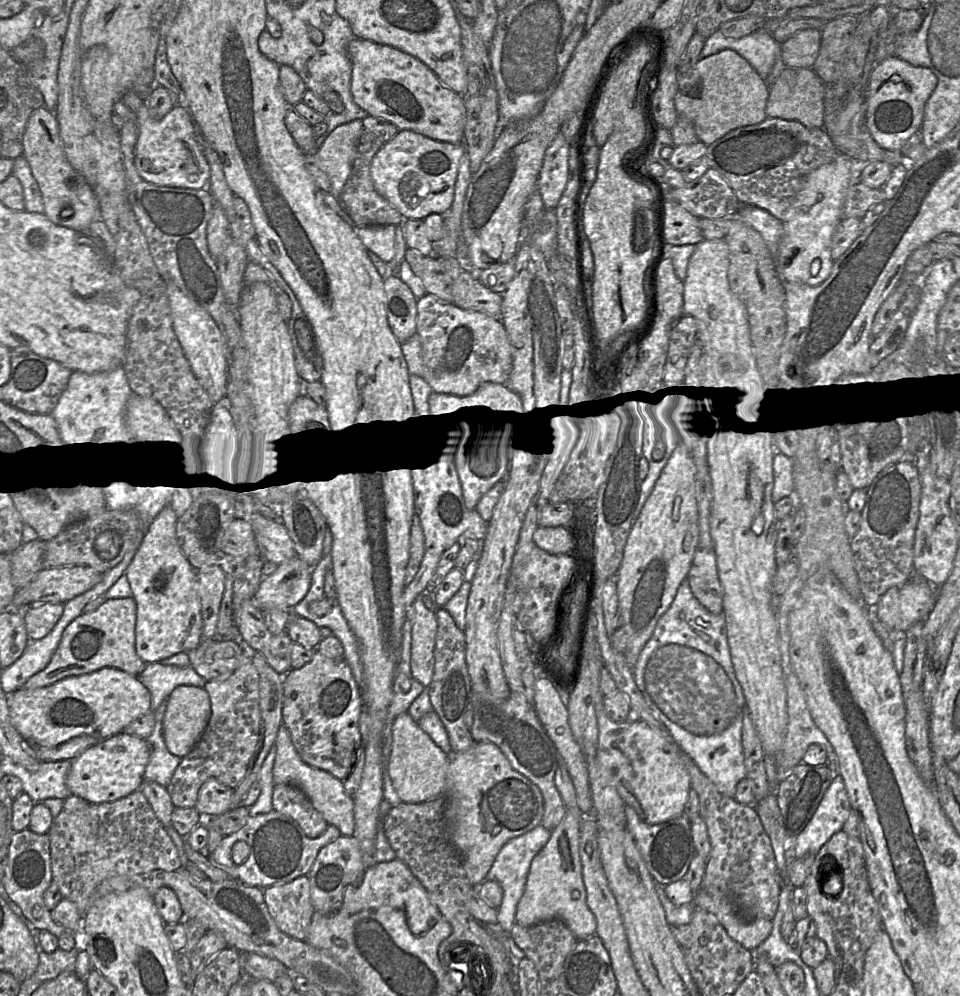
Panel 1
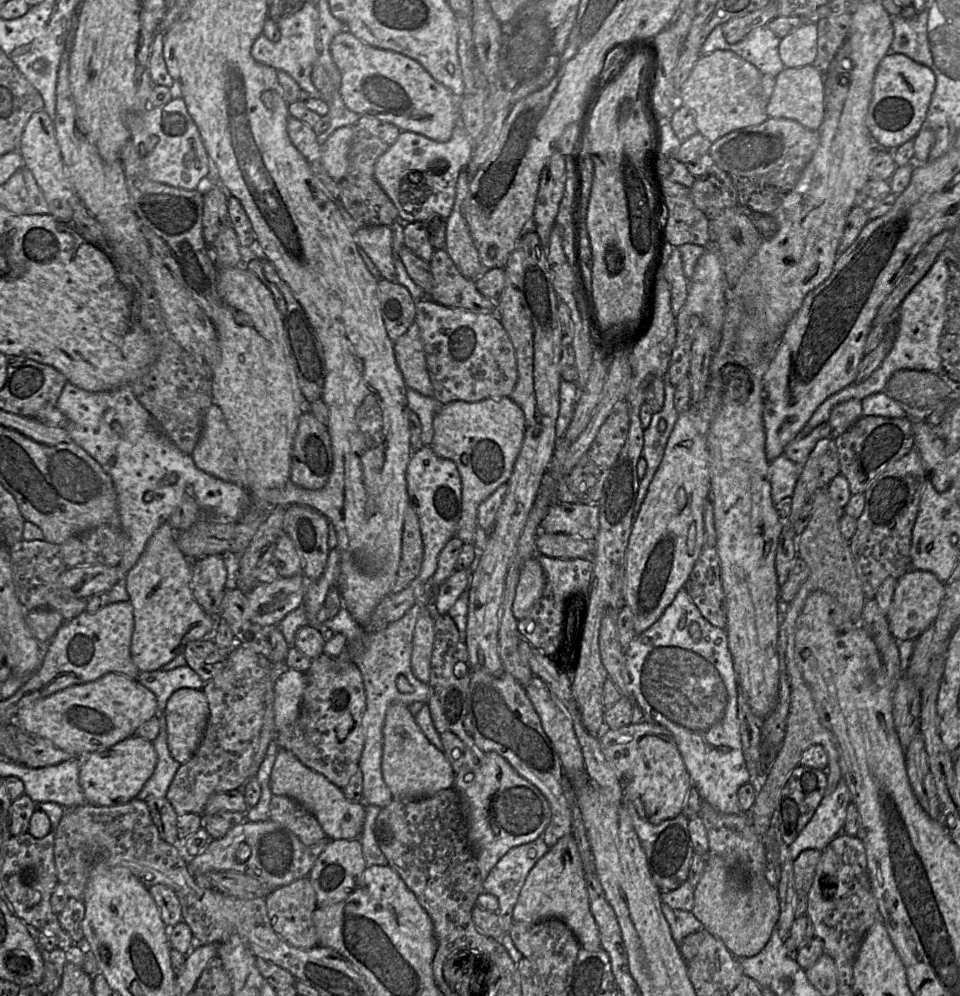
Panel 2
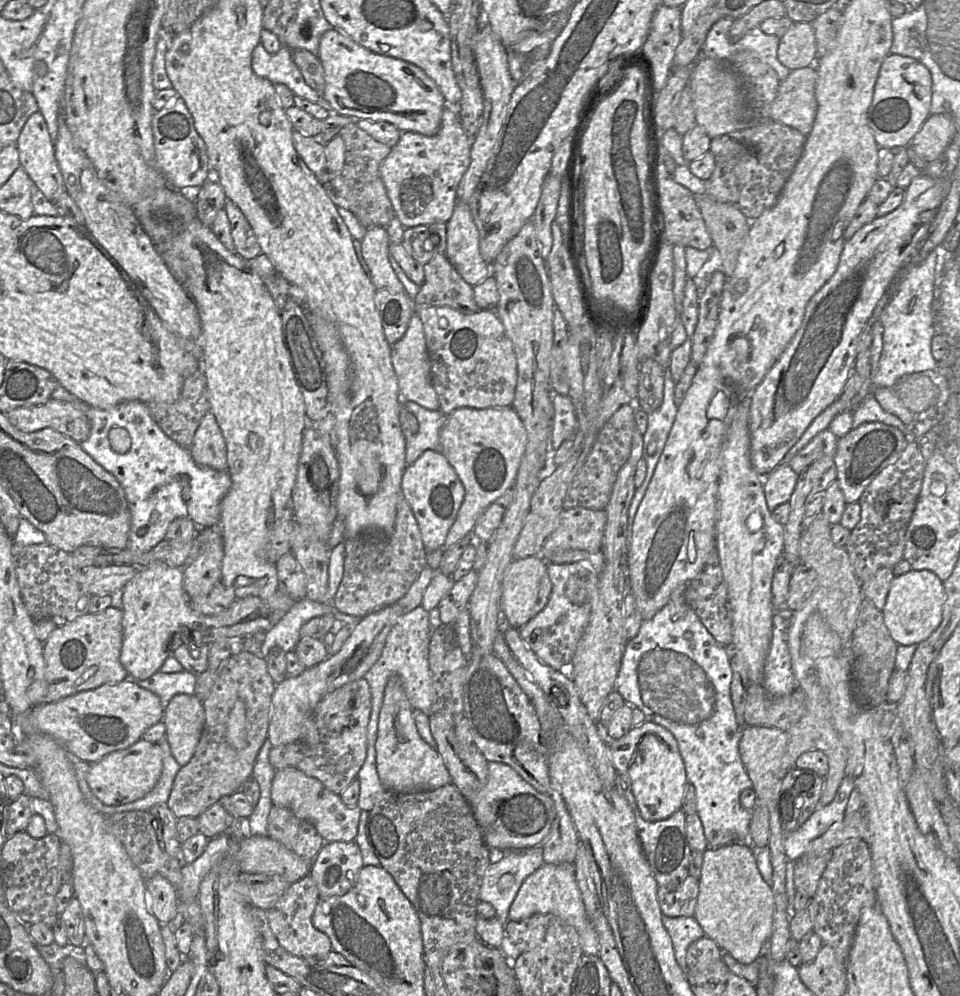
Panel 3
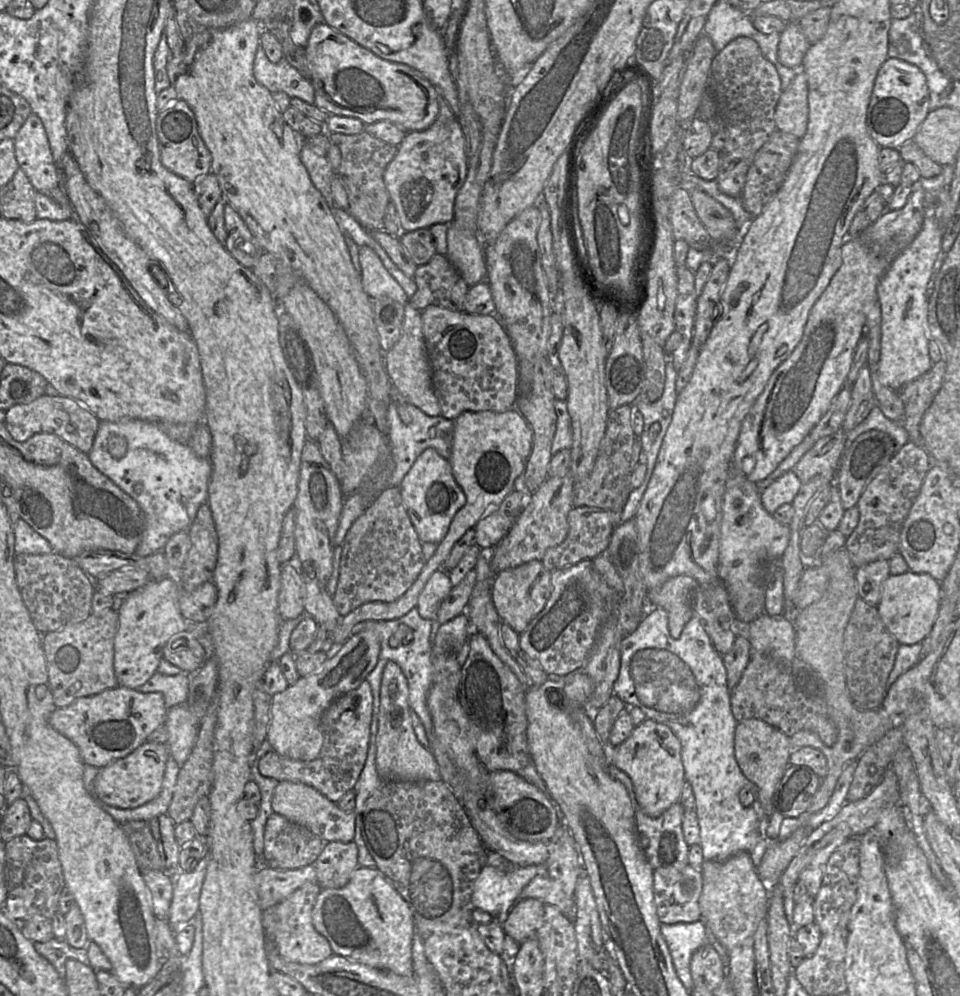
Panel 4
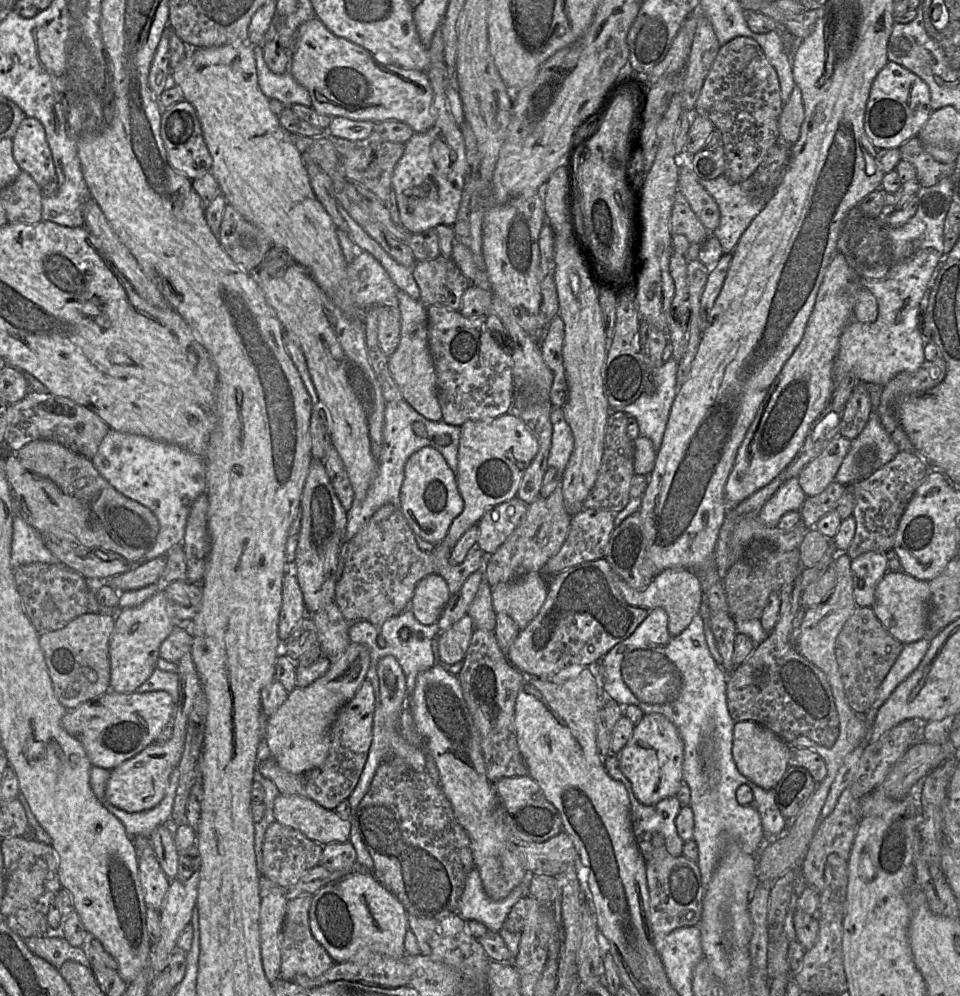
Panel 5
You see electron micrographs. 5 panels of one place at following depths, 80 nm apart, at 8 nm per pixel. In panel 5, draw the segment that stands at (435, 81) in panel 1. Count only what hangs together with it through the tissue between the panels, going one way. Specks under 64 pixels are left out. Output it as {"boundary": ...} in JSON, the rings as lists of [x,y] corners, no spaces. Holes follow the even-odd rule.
{"boundary":[[[316,16],[297,29],[289,71],[308,90],[311,107],[319,114],[375,123],[397,120],[406,123],[417,133],[427,131],[434,124],[433,90],[426,71],[380,64],[365,48],[334,35]]]}

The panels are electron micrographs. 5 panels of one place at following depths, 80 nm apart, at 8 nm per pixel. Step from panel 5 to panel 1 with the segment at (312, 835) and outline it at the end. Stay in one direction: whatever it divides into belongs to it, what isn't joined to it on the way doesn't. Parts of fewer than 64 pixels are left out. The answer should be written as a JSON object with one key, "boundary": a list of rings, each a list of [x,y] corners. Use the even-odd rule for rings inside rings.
{"boundary":[[[283,724],[279,727],[274,746],[276,747],[272,770],[274,784],[291,784],[298,787],[329,825],[336,826],[342,836],[352,836],[354,831],[354,802],[353,798],[345,792],[343,781],[324,770],[306,764],[295,750],[289,730]]]}

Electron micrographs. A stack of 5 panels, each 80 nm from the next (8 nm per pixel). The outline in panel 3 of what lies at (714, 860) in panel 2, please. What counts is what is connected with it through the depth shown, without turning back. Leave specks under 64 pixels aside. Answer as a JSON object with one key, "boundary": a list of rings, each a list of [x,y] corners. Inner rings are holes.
{"boundary":[[[734,842],[719,848],[707,848],[703,855],[701,874],[699,877],[699,893],[694,912],[694,918],[704,931],[704,934],[711,938],[720,949],[726,950],[736,961],[741,964],[751,964],[763,955],[770,939],[773,926],[773,914],[775,910],[775,899],[771,886],[763,879],[756,863],[754,848],[747,842]]]}

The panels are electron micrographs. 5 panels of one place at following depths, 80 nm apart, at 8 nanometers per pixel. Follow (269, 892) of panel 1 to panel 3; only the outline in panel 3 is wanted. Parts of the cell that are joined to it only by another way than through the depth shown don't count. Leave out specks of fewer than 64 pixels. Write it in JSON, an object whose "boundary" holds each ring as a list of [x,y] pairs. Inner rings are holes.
{"boundary":[[[310,876],[291,884],[273,907],[266,911],[269,926],[279,944],[290,954],[299,957],[324,956],[332,951],[330,939],[317,930],[312,916],[319,900],[319,891]]]}

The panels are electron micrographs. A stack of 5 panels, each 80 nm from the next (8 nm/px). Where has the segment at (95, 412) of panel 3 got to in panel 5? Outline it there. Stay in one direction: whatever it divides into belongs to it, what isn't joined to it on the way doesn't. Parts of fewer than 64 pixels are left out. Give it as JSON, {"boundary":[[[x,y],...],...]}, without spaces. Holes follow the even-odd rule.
{"boundary":[[[110,429],[91,461],[117,491],[144,505],[157,517],[159,532],[145,560],[164,556],[174,545],[183,542],[190,507],[200,494],[206,493],[204,456],[174,444]]]}

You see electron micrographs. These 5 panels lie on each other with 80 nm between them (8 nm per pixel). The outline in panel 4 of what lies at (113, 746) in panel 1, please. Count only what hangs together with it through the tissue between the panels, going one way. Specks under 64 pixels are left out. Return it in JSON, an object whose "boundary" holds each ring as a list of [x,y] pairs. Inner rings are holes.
{"boundary":[[[144,742],[127,756],[99,768],[94,782],[98,796],[105,803],[123,809],[136,808],[151,801],[161,791],[169,755],[167,744]]]}

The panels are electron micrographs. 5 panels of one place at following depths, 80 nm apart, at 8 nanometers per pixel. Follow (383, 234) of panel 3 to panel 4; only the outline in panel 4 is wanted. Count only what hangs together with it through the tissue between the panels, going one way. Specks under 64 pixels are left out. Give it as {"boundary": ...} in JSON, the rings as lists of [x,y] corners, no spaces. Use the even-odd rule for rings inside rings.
{"boundary":[[[367,245],[360,246],[359,262],[363,289],[372,300],[387,297],[403,305],[408,303],[409,297],[385,268],[374,249]]]}

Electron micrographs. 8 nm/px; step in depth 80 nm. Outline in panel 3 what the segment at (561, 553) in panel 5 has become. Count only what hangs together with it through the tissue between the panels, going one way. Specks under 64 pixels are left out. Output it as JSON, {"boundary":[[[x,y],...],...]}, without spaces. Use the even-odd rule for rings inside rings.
{"boundary":[[[575,507],[575,508],[570,508],[570,509],[564,509],[561,514],[561,522],[560,522],[559,527],[546,539],[546,541],[542,547],[541,554],[535,555],[535,556],[541,556],[544,559],[544,557],[546,557],[546,555],[552,555],[555,552],[568,550],[568,549],[584,550],[584,551],[588,551],[588,552],[601,551],[601,543],[602,543],[602,538],[603,538],[604,529],[605,529],[605,525],[606,525],[606,520],[607,520],[607,516],[606,516],[605,510],[592,510],[592,509],[588,509],[588,508],[584,508],[584,507]]]}

